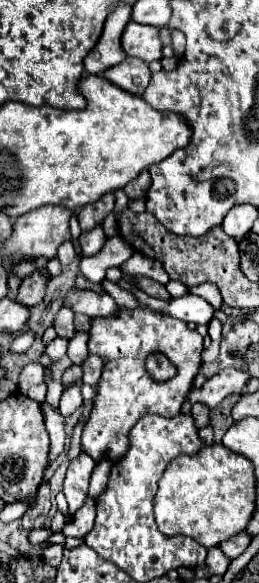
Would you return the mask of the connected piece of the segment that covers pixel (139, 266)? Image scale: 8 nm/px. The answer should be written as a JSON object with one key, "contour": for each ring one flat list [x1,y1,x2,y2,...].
{"contour":[[140,252,132,254,132,258,128,262,124,262,124,266,120,266,120,270,126,274,132,274,132,276,148,276,160,284,168,284,168,280,170,280,164,266,160,266,160,262,156,262,154,258,148,258]]}

